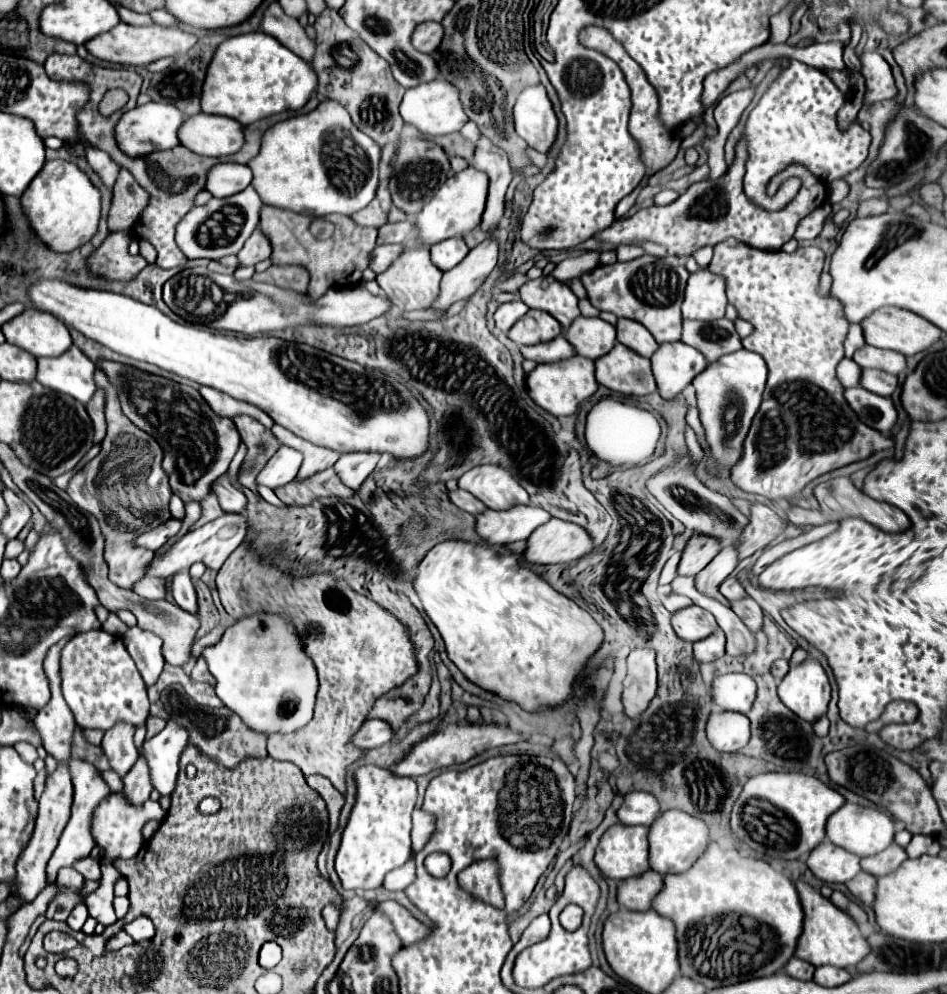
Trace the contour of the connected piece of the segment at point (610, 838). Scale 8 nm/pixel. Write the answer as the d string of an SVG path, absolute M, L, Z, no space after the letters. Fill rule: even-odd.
M613 825L599 841L595 863L609 879L627 879L649 871L649 827Z

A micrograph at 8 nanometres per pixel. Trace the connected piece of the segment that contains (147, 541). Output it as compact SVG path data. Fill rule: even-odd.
M171 517L165 523L161 523L159 527L155 527L153 531L147 531L145 535L141 535L141 539L137 539L137 545L157 551L157 547L165 545L171 537L175 537L181 531L181 527L183 527L183 519Z

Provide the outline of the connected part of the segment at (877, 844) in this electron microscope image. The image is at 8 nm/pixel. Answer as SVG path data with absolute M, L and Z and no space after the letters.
M847 803L845 807L841 807L841 811L837 811L829 817L827 839L859 857L877 855L879 851L887 849L893 843L893 837L895 837L895 823L893 823L891 815L887 815L885 811L879 811L879 809Z

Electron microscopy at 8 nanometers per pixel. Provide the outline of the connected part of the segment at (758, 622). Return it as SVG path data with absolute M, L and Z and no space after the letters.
M743 599L743 601L737 601L737 603L731 603L731 609L737 613L737 617L753 631L757 633L761 627L763 627L763 611L761 607L751 599Z

